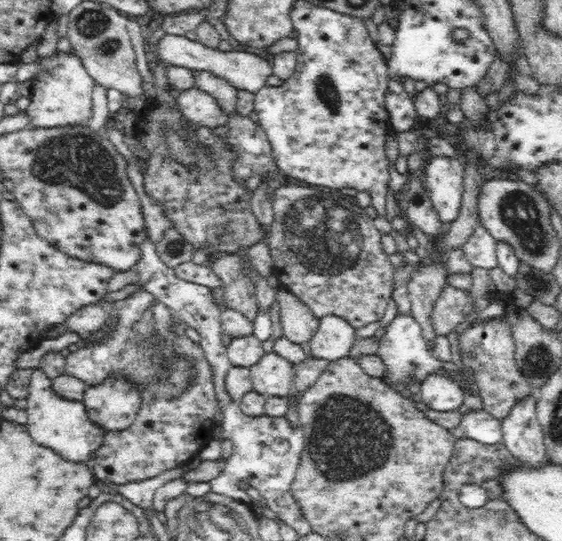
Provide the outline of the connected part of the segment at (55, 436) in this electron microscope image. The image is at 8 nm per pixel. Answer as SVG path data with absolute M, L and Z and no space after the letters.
M39 368L33 369L25 412L28 415L26 426L33 440L38 445L51 447L59 457L67 461L90 464L96 450L103 444L106 432L89 419L83 402L58 396L52 390L51 379Z

